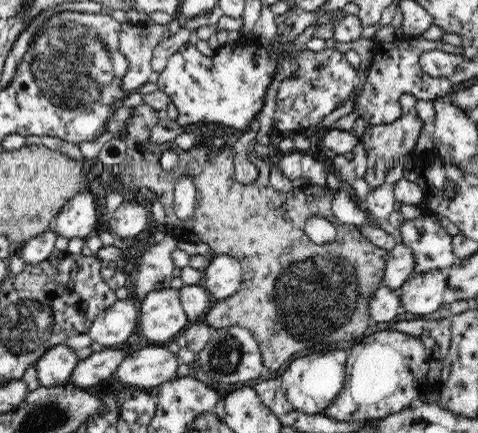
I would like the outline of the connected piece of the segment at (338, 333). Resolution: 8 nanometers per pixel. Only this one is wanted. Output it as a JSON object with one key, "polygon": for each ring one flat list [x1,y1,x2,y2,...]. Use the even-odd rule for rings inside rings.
{"polygon":[[147,103,134,107,134,114,125,120,127,155,126,160,118,165,118,175,125,186,134,187,146,195,158,195,167,214,166,230,176,240,204,242,212,256,228,255,240,261,244,278,240,288,231,297,218,300,205,314,203,321,215,330,228,326,247,328,259,344,263,366,274,371,286,366,296,352,302,352,306,348,304,342,312,340,314,344,314,340,322,340,324,344,334,344,362,336,368,326,373,324,370,322,368,303,382,285,389,250,372,244,368,237,362,235,359,227,337,220,331,209,336,191,325,182,312,185,306,191,278,191,268,181,270,165,266,163,265,157,260,159,258,178,252,184,242,184,235,179,232,147,224,145,217,148,198,142,192,148,183,150,174,140,152,142,152,131,159,120,158,110],[138,146,146,146,146,150,140,151],[168,148,178,150,179,163,171,171,162,173,158,158],[182,177,190,177,197,190,195,213,185,221,176,217,174,212,175,184],[312,215,327,217,336,227,337,238,334,242,318,245,305,234,305,222]]}

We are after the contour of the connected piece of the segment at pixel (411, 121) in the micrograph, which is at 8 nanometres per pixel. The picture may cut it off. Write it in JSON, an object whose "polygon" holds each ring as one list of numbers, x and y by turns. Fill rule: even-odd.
{"polygon":[[402,95,400,100,400,116,394,122,388,124,370,125,366,134,361,138,365,146,365,152,368,152,366,158,367,168,364,177,371,188,380,186,385,181,388,170,394,166,397,159,407,158,413,155,414,142,420,134,422,128,422,119,418,116,416,103,417,99,413,95]]}

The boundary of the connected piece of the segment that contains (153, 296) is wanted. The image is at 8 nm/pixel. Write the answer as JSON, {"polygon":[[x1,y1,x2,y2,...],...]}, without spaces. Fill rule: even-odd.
{"polygon":[[174,288,152,290,141,299,140,316,138,324,142,334,152,342,170,342,176,339,188,322,185,310,181,305,180,291]]}

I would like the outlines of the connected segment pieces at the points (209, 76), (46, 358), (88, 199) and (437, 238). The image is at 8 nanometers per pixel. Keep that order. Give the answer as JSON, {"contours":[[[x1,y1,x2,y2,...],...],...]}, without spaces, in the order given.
{"contours":[[[281,31,274,36,272,44,262,46,220,46,212,56,205,56,190,42,173,54,160,73,158,89,165,92,179,112,178,124,183,127,204,122,218,122,236,130,249,129,264,106,267,91,280,68,280,61,290,58,293,41,288,50,283,49]],[[66,343,52,346,35,362,39,383,42,387,68,384,78,361,76,350]],[[88,190,73,196,56,215,52,230,69,239,86,237,98,224,98,204]],[[424,211,419,217,405,220,398,226,400,242,413,250,417,266,416,273,434,269,449,269,460,261,453,251,453,237,440,225,439,220,440,216]]]}

